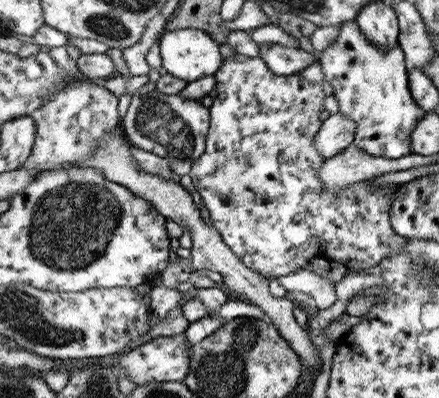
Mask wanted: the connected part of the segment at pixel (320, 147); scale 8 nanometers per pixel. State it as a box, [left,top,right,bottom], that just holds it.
[314,113,356,158]

